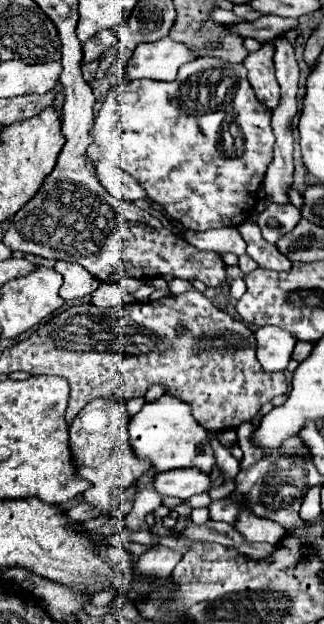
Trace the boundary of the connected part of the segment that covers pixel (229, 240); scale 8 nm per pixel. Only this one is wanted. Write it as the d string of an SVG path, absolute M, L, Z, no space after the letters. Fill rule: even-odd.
M217 228L207 232L183 232L183 238L199 250L213 250L213 252L233 252L237 256L245 254L245 242L237 228Z

